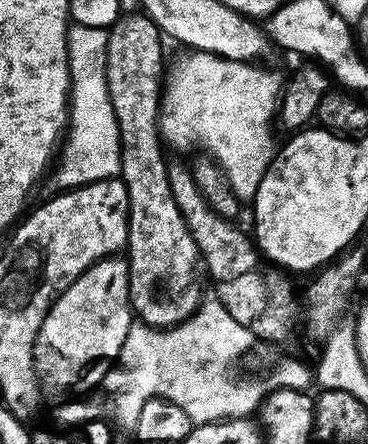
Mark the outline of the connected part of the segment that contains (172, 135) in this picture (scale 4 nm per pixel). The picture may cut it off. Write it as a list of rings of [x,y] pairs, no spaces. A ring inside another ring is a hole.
[[[196,50],[182,53],[165,76],[160,135],[175,148],[199,144],[220,165],[237,198],[250,201],[275,155],[271,120],[274,121],[279,108],[282,83],[271,71],[250,61],[225,59]]]

